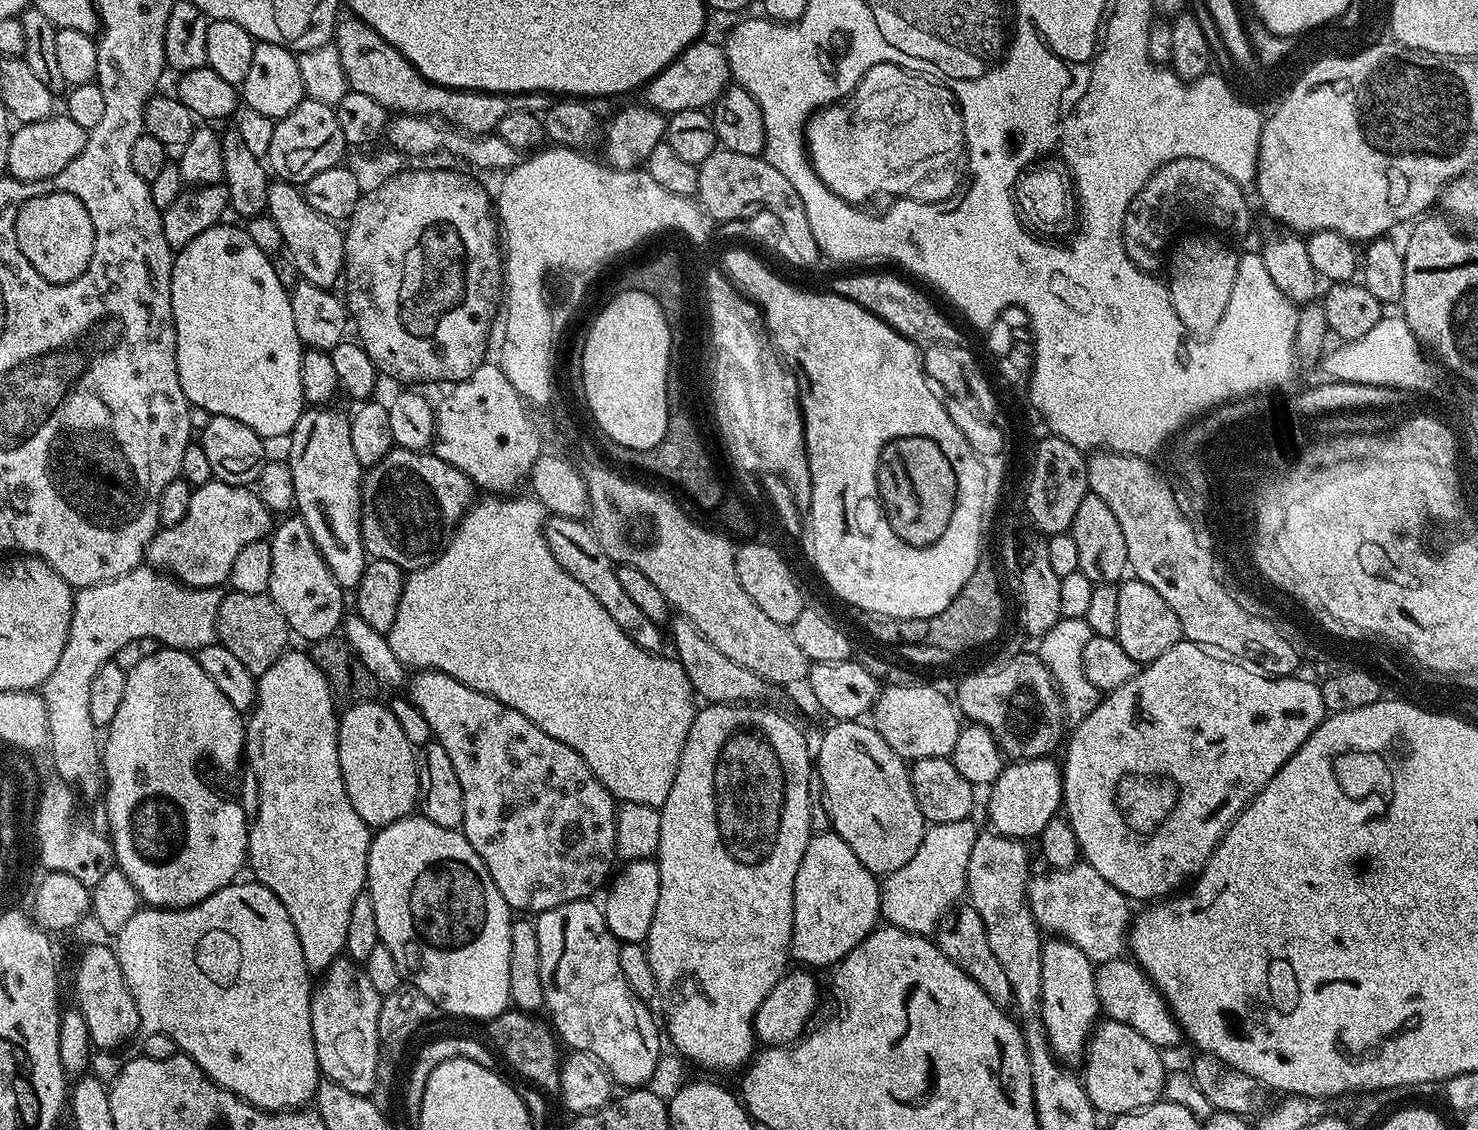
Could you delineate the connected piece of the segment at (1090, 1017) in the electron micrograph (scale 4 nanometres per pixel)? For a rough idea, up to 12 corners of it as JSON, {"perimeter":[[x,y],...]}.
{"perimeter":[[1043,941],[1039,1019],[1061,1065],[1079,1065],[1102,1016],[1096,970]]}

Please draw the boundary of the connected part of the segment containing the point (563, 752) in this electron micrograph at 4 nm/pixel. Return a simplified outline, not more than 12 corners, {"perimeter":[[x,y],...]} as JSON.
{"perimeter":[[433,668],[406,684],[520,914],[595,897],[618,804],[566,742]]}

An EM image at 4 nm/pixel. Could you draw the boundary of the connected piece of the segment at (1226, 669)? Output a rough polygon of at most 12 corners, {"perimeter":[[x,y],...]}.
{"perimeter":[[1182,638],[1067,737],[1062,808],[1179,893],[1324,720]]}

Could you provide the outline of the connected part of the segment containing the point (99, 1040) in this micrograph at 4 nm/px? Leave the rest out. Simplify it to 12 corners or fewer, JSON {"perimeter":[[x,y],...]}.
{"perimeter":[[81,950],[72,988],[93,1049],[141,1031],[115,951]]}

